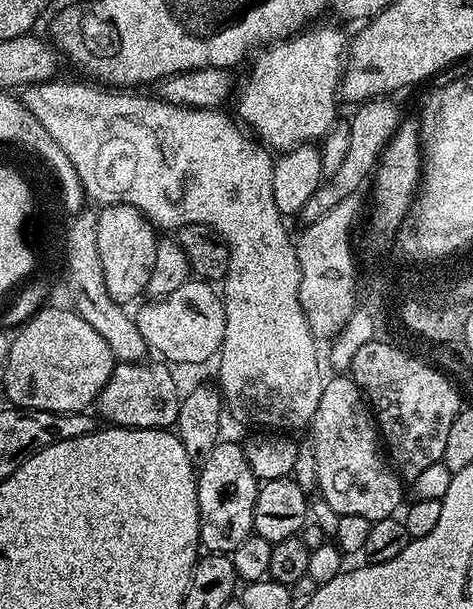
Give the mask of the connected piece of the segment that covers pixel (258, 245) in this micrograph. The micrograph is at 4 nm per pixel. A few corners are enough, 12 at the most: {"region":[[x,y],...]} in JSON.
{"region":[[25,87],[89,201],[228,245],[223,403],[311,425],[274,156],[231,115]]}

